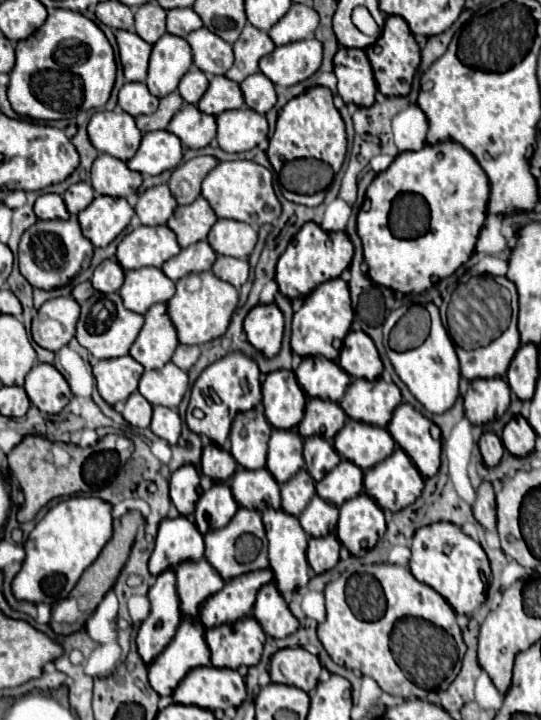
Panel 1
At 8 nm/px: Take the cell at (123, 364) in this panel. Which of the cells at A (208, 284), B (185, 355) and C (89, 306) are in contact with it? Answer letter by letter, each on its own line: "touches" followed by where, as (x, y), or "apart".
A: apart
B: apart
C: touches (113, 357)

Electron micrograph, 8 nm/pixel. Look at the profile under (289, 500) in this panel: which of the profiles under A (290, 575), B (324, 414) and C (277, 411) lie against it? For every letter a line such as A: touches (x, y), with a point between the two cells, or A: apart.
A: touches (288, 513)
B: apart
C: apart

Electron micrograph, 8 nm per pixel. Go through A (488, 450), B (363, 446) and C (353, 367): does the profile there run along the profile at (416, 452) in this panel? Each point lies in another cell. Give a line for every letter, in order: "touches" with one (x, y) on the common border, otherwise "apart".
A: apart
B: touches (391, 437)
C: apart

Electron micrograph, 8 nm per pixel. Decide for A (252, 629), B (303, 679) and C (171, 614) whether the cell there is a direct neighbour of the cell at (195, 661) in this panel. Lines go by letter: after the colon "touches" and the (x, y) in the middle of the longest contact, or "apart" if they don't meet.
A: touches (207, 646)
B: apart
C: touches (168, 643)

